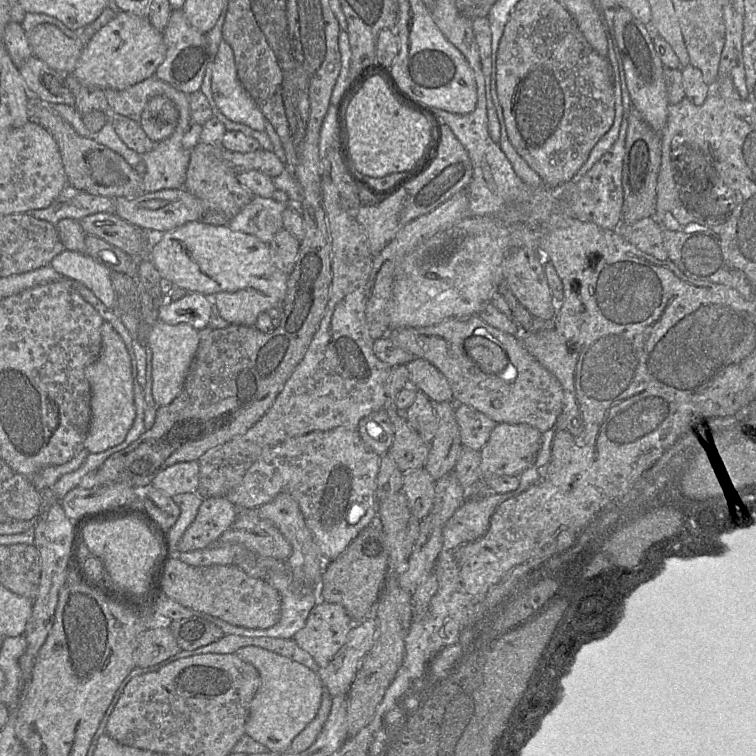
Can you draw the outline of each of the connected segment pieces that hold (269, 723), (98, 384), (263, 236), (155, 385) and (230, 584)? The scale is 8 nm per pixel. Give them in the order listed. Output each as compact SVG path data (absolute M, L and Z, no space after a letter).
M244 646L234 654L254 666L260 675L260 686L250 704L245 735L264 745L274 755L287 752L293 739L315 718L320 707L324 687L318 674L296 661L262 647Z
M104 321L101 326L102 348L99 358L85 370L91 387L91 421L84 448L90 453L100 453L121 444L136 416L134 403L132 363L121 336Z
M255 196L229 223L234 231L257 237L269 244L275 234L283 229L282 213L291 202L282 203L273 198Z
M157 321L147 346L152 350L152 393L159 407L170 405L181 393L199 345L199 331L187 323L167 324Z
M173 557L166 566L161 586L164 594L179 604L235 626L267 629L280 619L281 600L277 590L235 565L191 566Z

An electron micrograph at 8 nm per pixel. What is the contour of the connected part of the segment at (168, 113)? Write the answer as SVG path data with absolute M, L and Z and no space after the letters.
M155 96L145 105L139 124L154 142L167 139L174 132L179 112L175 103L165 96Z

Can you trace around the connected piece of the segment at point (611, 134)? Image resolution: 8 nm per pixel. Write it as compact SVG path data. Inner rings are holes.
M619 76L615 77L615 110L614 123L610 130L597 142L588 159L575 174L574 179L580 179L593 165L612 147L618 138L620 126L624 117L624 105L622 99L622 83Z

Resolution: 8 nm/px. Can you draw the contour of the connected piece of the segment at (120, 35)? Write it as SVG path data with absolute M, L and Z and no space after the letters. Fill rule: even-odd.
M120 11L84 45L75 68L69 74L93 88L123 90L154 75L165 58L165 51L163 32L156 30L146 17Z

